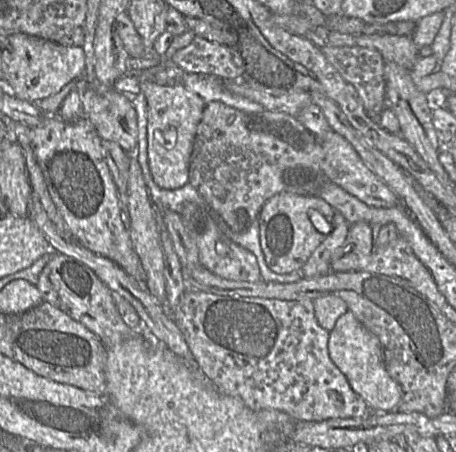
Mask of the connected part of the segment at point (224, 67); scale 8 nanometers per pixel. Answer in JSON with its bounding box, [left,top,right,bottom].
[171,36,239,79]

